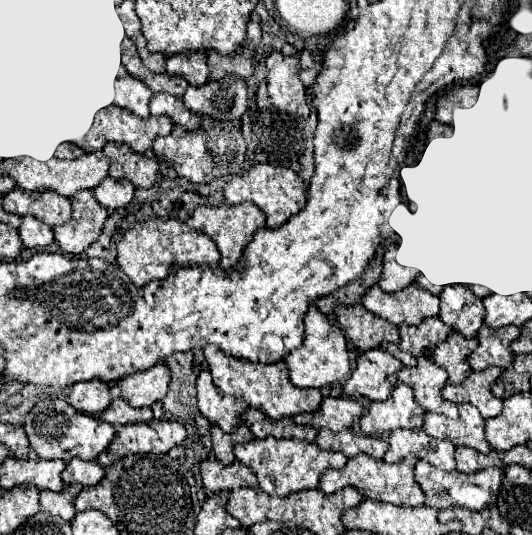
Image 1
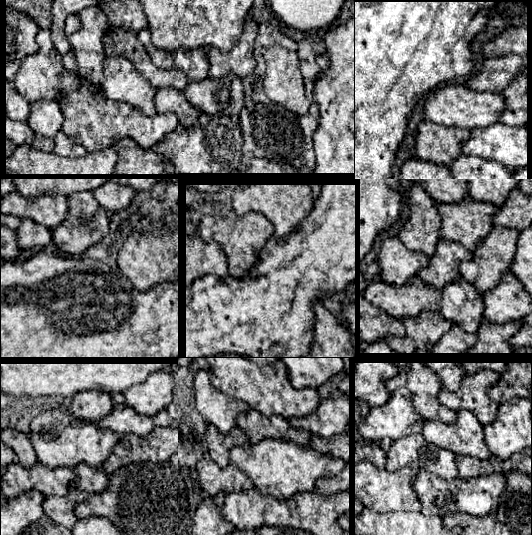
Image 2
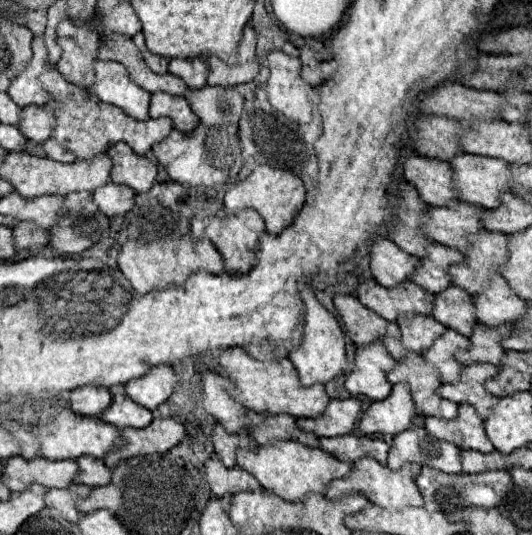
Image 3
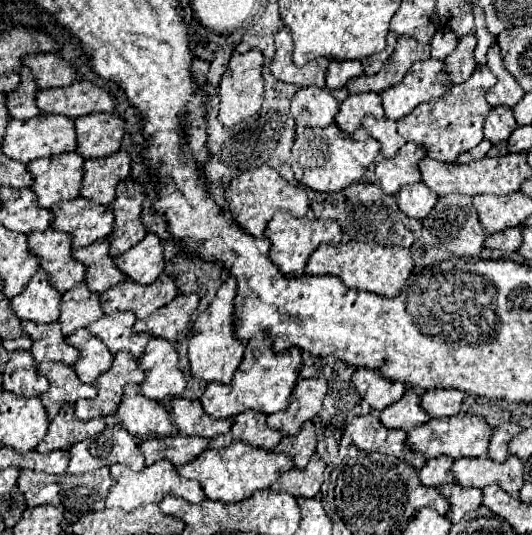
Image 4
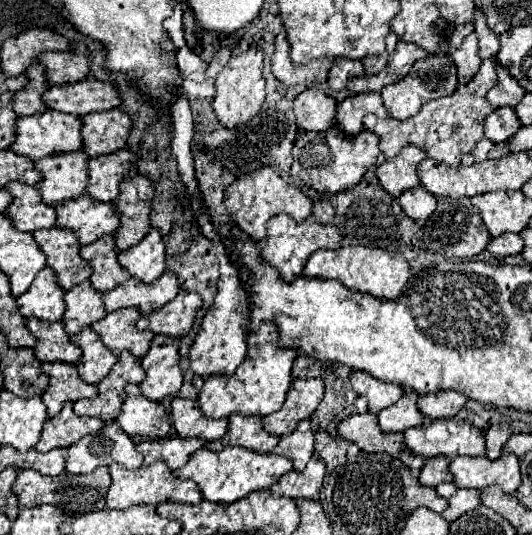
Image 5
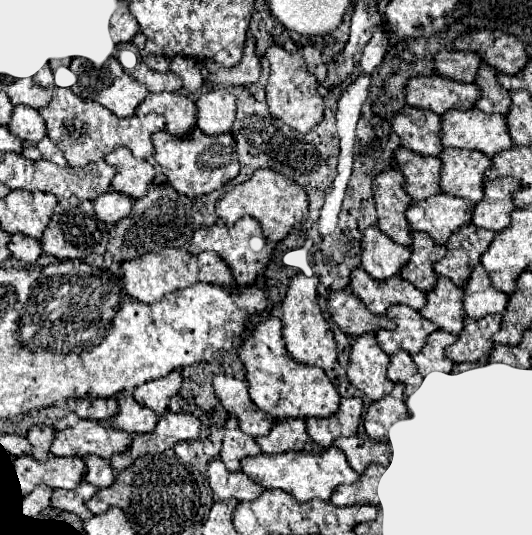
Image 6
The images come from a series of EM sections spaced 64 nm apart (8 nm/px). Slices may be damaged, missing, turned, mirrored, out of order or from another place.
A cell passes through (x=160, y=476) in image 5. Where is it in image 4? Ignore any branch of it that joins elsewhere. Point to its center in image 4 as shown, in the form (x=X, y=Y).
(x=150, y=485)

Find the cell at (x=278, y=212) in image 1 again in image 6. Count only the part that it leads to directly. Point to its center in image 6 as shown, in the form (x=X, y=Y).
(x=282, y=206)

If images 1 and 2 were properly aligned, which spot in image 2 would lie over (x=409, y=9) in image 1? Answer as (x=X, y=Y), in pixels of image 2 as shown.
(x=404, y=10)

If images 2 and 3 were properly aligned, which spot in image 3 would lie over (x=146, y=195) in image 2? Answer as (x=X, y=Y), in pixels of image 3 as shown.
(x=146, y=194)

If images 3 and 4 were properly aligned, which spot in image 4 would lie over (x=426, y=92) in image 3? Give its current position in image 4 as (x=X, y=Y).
(x=105, y=92)

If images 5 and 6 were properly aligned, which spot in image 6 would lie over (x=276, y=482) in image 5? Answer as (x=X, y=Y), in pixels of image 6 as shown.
(x=255, y=482)

